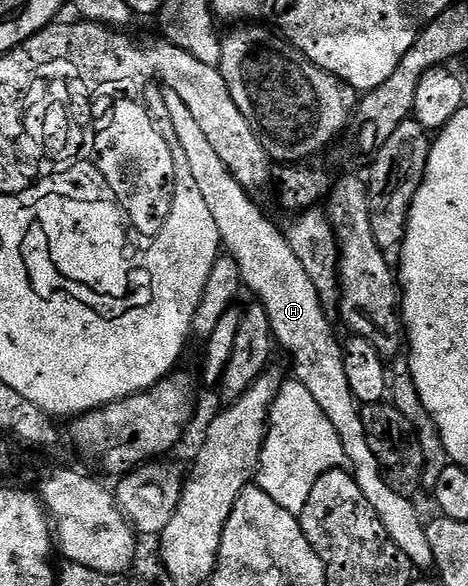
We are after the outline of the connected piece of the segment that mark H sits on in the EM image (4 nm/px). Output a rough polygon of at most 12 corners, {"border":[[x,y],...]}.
{"border":[[178,91],[170,132],[243,288],[342,439],[382,527],[417,570],[434,551],[388,486],[341,338],[282,229],[230,175]]}

